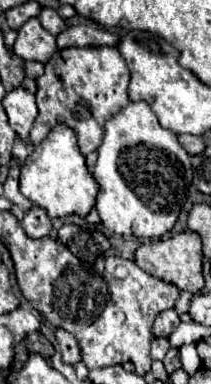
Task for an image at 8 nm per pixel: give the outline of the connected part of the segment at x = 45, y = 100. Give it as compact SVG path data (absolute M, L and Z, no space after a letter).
M87 46L63 48L45 64L43 76L37 78L37 108L39 116L31 128L31 144L39 144L49 134L49 124L67 124L77 134L79 150L83 156L97 150L103 140L103 122L111 112L121 108L119 102L127 100L129 70L117 48Z

